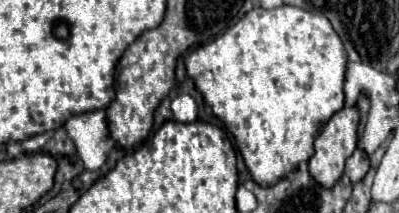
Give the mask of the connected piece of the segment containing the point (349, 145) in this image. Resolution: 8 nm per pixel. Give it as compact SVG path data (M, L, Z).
M345 106L333 114L317 136L315 154L309 160L309 172L325 188L331 188L341 178L345 160L357 148L357 128L357 106Z

